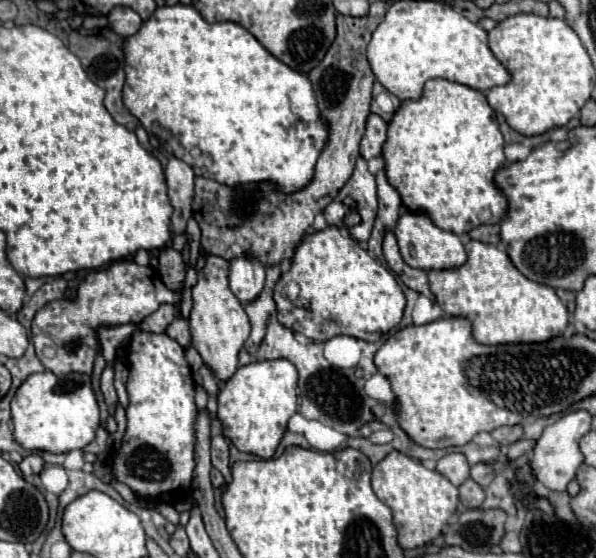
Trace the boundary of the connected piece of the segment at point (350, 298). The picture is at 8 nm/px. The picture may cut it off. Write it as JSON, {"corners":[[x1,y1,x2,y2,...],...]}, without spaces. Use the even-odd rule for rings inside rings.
{"corners":[[326,227,302,237,302,243,292,257,290,271,280,277,274,289,274,301,280,323,292,331,304,333,312,341,326,341,336,335,378,341,382,333,388,333,400,323,406,305,396,277,362,249,356,239,342,233,338,227],[282,281,300,285,296,301,280,295]]}

